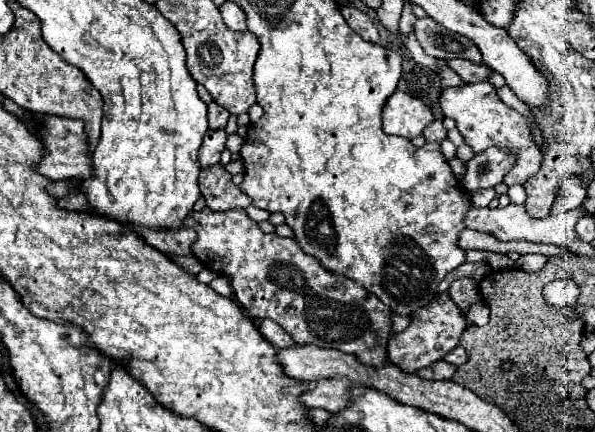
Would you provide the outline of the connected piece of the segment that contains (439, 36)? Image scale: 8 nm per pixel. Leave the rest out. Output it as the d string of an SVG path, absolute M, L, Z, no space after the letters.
M430 16L418 18L414 24L414 32L424 52L434 58L446 58L446 60L464 58L482 64L482 54L480 50L476 50L474 42L466 40L460 34L452 34Z

